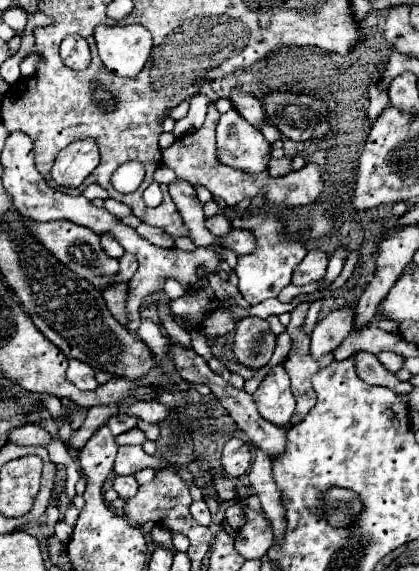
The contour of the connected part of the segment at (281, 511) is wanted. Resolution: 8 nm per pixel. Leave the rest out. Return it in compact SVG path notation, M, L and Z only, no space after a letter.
M255 452L253 456L253 466L249 472L249 482L253 486L253 490L259 494L261 506L265 510L267 520L273 526L273 536L275 536L275 544L279 544L285 536L285 528L287 528L287 518L285 518L285 506L279 494L279 488L273 480L273 462L271 456L267 456L265 452Z

